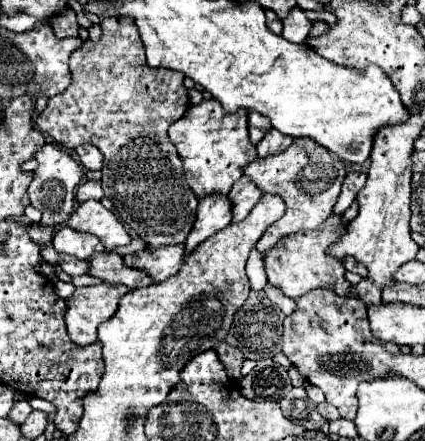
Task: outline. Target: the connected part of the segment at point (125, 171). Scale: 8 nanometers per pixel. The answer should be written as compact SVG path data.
M108 17L100 25L100 41L86 41L70 55L72 81L64 93L48 99L36 125L66 149L90 144L102 151L104 195L150 249L184 243L194 225L198 199L190 193L180 157L168 139L168 127L190 105L184 75L146 65L144 43L132 17Z

